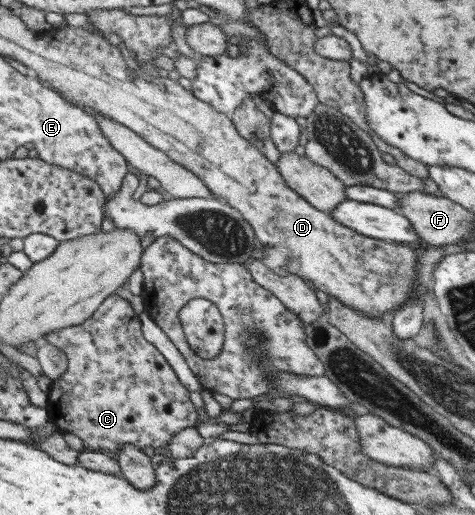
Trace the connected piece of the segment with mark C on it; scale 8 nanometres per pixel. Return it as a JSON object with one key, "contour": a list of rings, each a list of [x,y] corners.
{"contour":[[[109,296],[85,323],[48,333],[46,343],[56,345],[68,355],[68,370],[52,383],[48,393],[50,420],[57,424],[59,431],[78,437],[84,450],[119,453],[125,443],[141,450],[168,447],[179,432],[197,428],[204,419],[197,415],[189,391],[181,385],[163,353],[143,337],[139,314],[133,309],[133,303],[123,297]]]}

